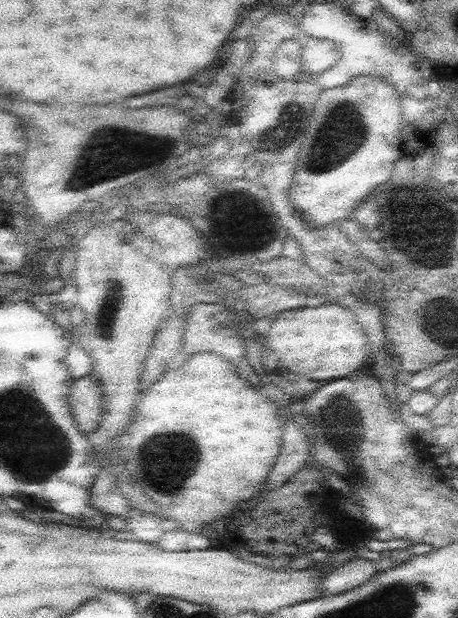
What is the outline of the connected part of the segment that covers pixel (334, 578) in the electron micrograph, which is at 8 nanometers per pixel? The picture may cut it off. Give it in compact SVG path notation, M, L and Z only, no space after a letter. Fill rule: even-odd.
M356 557L342 562L333 569L330 569L324 580L323 592L325 596L344 593L359 585L362 585L378 575L376 561Z

